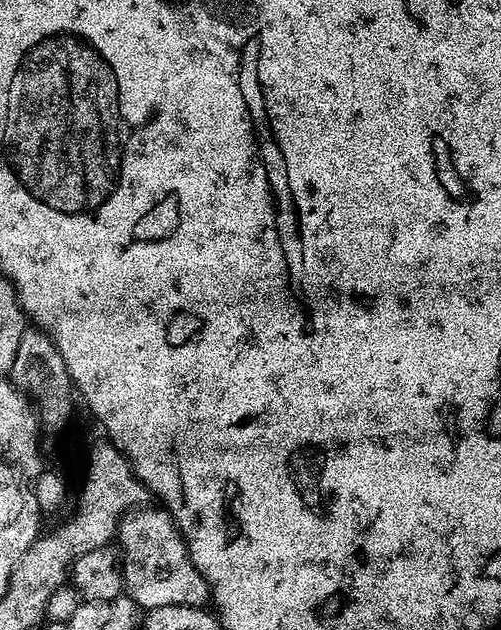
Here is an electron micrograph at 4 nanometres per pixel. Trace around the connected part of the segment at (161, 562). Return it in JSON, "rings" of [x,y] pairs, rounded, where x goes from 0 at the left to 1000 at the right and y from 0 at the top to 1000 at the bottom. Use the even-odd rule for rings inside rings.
{"rings":[[[327,806],[291,808],[255,810],[236,827],[232,867],[240,875],[250,948],[265,952],[285,970],[369,956],[379,962],[409,963],[421,954],[419,929],[383,895],[371,860],[355,846],[339,814]]]}

